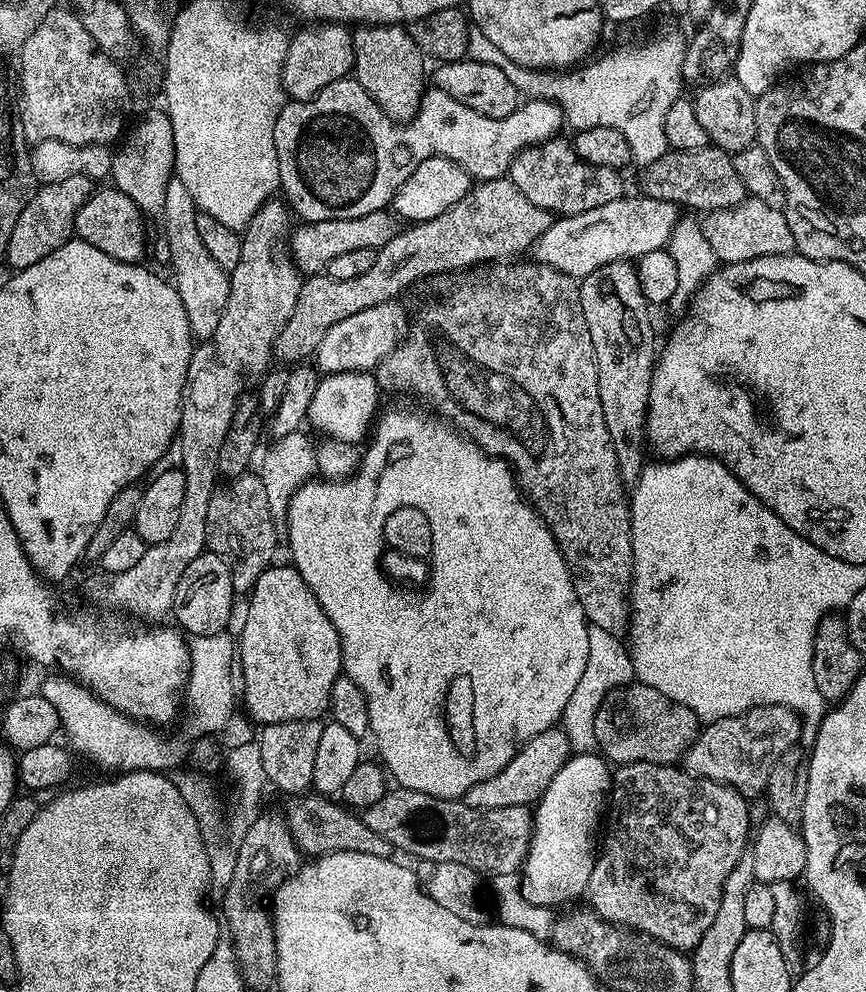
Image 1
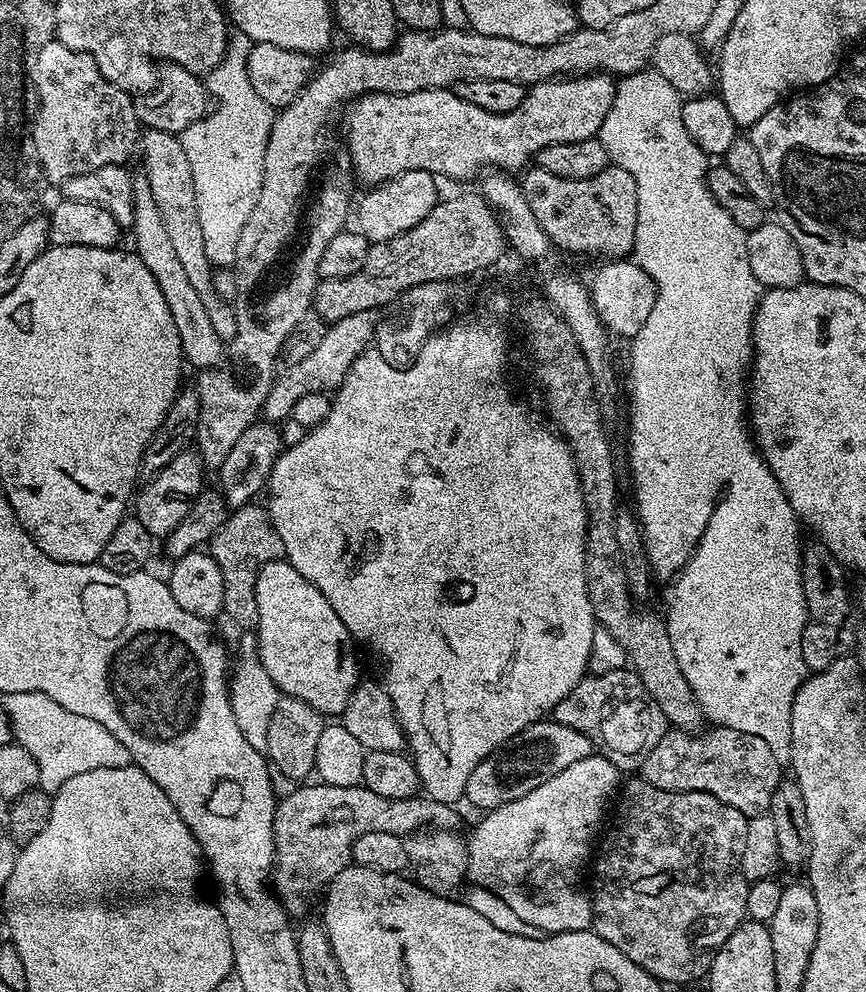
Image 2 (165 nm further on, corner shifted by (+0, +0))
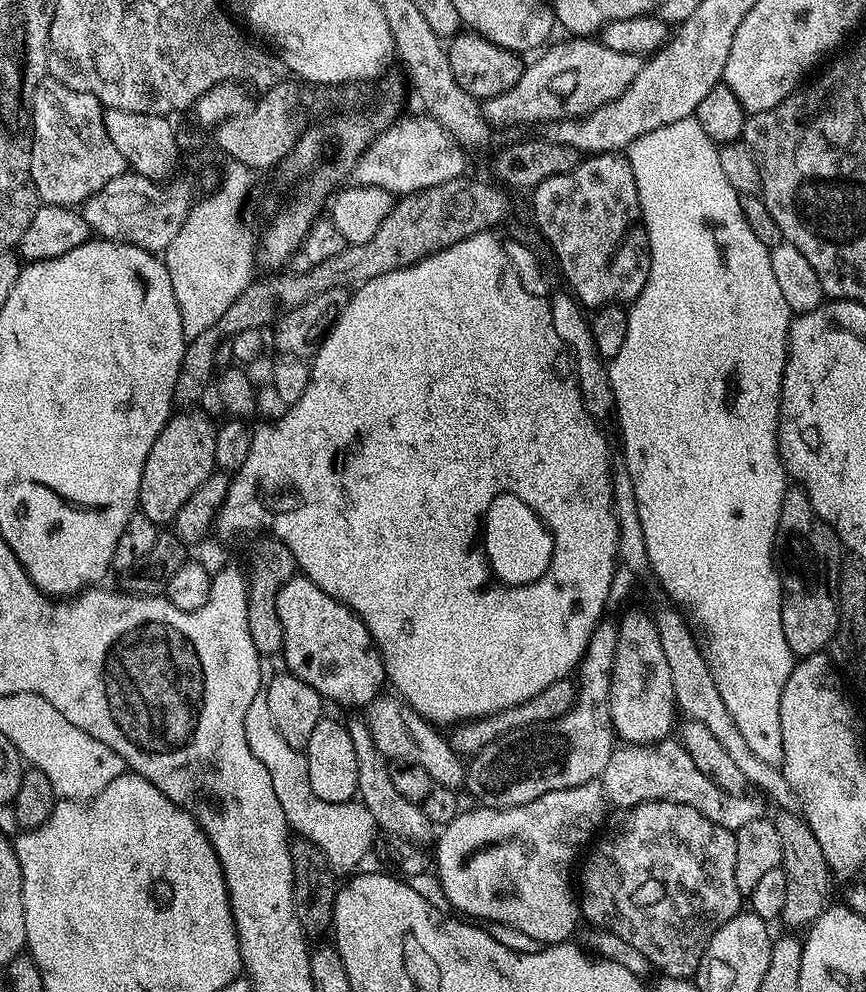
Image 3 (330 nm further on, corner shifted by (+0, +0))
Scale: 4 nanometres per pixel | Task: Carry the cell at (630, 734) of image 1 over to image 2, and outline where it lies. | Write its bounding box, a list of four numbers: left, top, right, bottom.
[550,667,670,774]

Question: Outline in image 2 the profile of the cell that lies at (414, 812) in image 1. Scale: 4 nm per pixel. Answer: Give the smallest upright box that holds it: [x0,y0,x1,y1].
[271,782,456,917]

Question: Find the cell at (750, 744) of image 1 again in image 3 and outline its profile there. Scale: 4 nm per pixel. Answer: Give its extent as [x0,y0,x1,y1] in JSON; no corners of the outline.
[598,738,765,833]

